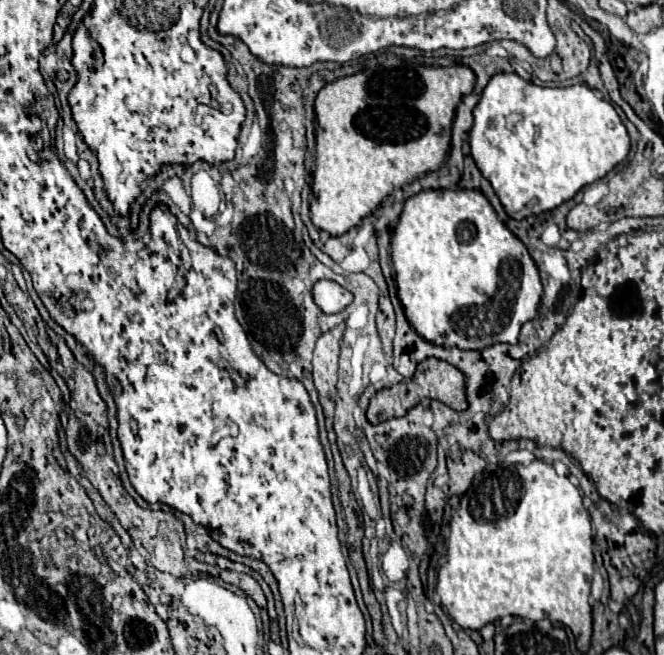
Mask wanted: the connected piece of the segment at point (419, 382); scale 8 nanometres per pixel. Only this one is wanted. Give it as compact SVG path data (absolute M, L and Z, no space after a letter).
M436 357L424 359L410 379L410 385L420 399L438 399L456 411L468 409L466 375L446 361Z

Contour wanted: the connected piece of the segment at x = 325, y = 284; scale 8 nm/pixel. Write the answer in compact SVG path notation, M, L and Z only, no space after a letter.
M318 281L314 285L314 301L326 315L340 313L352 303L352 299L352 293L334 281Z

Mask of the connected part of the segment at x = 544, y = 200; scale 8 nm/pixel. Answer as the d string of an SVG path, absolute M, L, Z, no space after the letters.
M498 73L490 79L474 109L470 151L482 175L492 183L506 213L514 219L524 219L570 201L584 185L602 179L628 155L630 137L616 109L586 83L572 87L538 87L516 73Z

